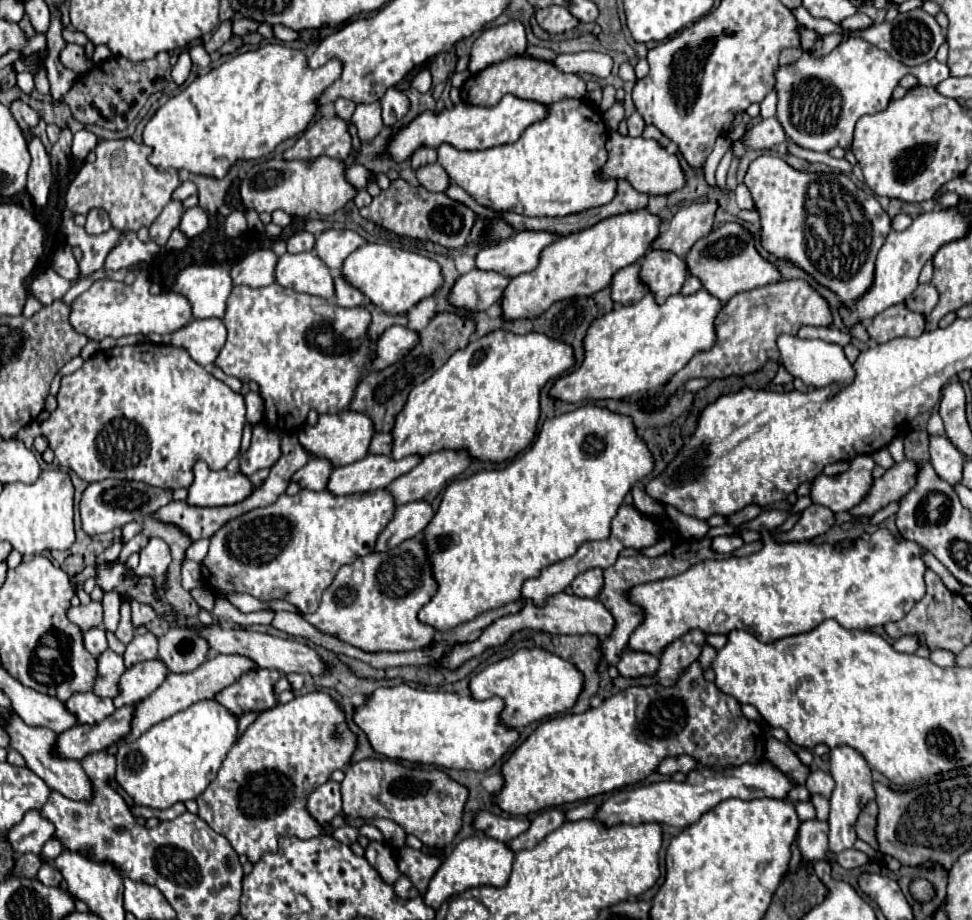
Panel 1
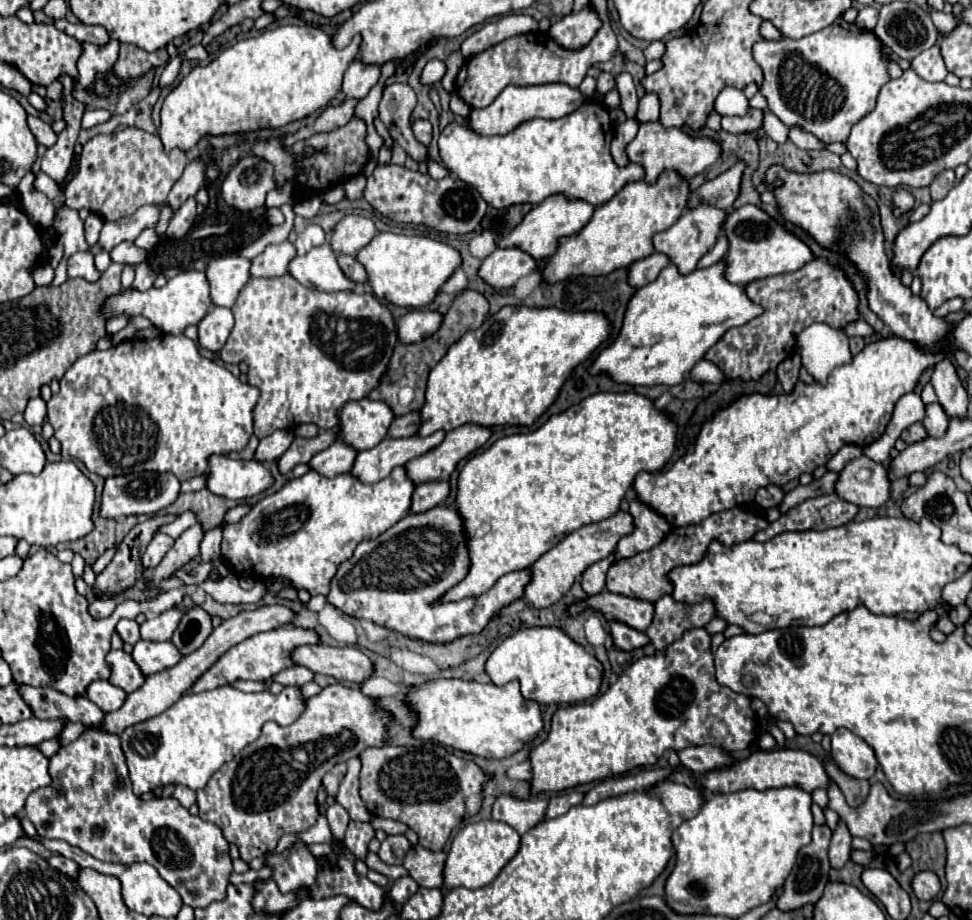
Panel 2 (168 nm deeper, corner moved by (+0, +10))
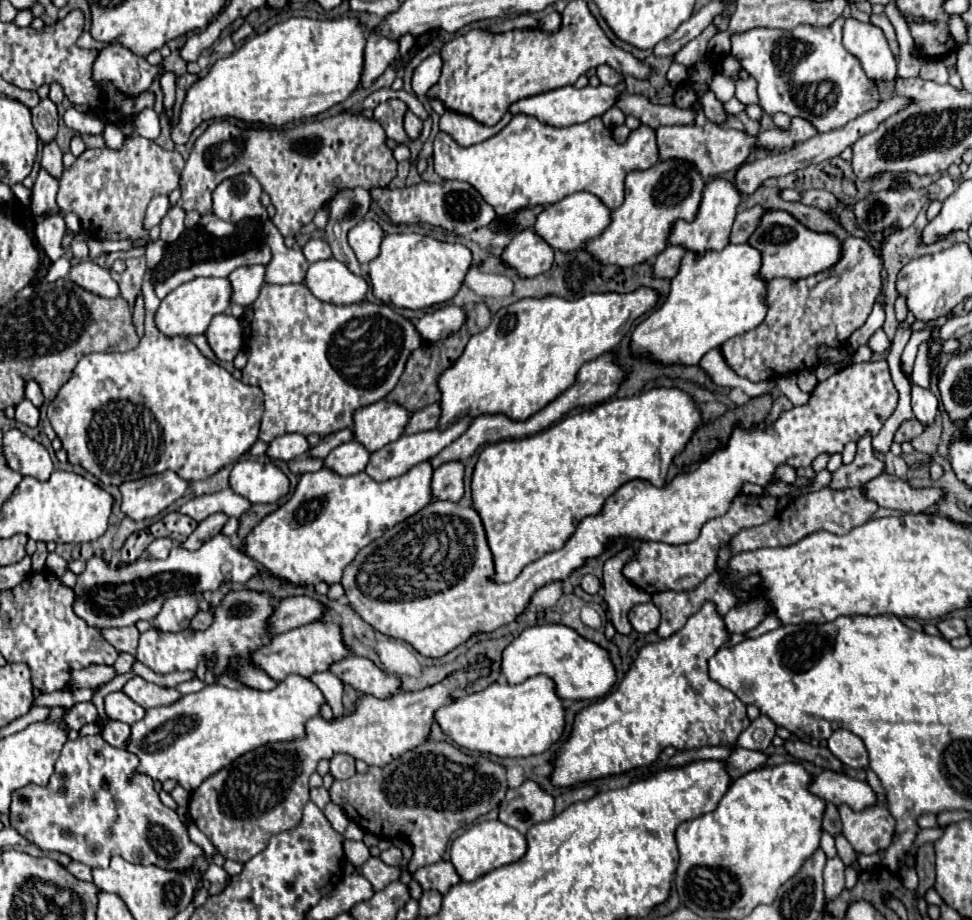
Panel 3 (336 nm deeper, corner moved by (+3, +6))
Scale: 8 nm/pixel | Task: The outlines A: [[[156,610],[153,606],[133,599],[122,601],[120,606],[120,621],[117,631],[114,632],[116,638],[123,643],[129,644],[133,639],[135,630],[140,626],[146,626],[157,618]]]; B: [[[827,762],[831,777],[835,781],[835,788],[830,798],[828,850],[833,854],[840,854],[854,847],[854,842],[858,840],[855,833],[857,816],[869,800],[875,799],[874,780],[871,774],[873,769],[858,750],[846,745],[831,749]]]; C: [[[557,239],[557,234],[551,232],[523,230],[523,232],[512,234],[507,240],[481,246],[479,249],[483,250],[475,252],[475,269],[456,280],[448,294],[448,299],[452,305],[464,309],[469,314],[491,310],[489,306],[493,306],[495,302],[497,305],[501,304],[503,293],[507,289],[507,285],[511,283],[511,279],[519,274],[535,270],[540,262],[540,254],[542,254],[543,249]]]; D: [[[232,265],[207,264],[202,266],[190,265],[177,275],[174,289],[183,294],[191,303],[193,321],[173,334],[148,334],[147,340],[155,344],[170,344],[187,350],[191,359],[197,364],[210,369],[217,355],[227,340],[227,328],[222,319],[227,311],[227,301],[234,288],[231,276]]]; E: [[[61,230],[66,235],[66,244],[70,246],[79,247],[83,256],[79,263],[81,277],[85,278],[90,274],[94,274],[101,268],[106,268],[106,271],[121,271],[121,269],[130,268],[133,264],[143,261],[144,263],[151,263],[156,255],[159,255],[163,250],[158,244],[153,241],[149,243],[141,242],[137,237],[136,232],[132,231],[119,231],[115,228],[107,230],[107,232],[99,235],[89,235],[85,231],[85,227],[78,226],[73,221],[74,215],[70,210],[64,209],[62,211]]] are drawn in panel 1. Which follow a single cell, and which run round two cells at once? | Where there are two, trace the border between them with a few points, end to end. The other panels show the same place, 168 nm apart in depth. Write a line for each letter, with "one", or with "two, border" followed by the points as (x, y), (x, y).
A: two, border (130, 601), (130, 620), (135, 629)
B: one
C: two, border (475, 267), (499, 271), (512, 277)
D: two, border (194, 319), (205, 317), (219, 317), (221, 319)
E: two, border (122, 231), (119, 241), (106, 255), (104, 267)

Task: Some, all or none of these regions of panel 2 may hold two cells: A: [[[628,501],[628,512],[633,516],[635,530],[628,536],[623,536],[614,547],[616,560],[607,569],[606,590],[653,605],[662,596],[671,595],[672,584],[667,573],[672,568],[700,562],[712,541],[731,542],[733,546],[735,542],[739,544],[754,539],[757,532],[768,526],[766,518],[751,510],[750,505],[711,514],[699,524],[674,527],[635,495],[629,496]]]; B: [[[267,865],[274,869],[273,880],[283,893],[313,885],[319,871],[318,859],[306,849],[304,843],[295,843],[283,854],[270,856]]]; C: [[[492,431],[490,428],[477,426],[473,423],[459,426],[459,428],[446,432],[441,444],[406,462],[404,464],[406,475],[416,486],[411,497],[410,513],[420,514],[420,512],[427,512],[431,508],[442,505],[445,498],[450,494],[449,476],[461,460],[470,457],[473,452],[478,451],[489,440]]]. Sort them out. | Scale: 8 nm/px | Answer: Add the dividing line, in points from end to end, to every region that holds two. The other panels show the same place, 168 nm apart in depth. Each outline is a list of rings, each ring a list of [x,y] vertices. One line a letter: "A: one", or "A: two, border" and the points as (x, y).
A: two, border (673, 526), (662, 540), (654, 546), (616, 560)
B: one
C: two, border (447, 481), (425, 481), (416, 486)

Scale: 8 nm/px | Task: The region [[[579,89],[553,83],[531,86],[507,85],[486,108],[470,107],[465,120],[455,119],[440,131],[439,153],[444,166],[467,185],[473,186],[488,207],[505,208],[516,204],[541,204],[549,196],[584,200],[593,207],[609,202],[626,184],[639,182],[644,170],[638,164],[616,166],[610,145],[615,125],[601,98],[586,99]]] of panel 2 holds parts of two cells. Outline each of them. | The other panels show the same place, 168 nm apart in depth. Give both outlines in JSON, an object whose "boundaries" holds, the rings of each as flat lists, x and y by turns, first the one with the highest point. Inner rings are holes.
{"boundaries":[[[561,83,525,87,507,85,493,103,486,108,470,107,465,123,473,132,482,136,505,136,505,134,513,132,519,124,532,118,555,120,575,111,583,104,583,101,586,101,586,96,579,91,579,89,573,89,567,84]],[[601,98,586,99,575,111,556,118,532,118,523,122,505,136,482,136,468,128,465,120,455,119,440,131,439,153,444,166,467,185,473,186,488,207,505,208,516,204,541,204,549,196,562,195,568,200,584,200,593,207,609,202,626,184,639,182,644,178,644,170,638,164,627,167,616,166,611,156,610,145,614,137,615,125]]]}

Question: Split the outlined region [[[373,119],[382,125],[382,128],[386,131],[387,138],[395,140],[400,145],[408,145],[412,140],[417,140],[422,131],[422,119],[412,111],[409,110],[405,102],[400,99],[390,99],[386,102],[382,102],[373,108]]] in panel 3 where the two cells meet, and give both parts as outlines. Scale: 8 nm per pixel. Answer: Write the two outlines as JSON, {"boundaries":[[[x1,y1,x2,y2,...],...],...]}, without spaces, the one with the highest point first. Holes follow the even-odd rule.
{"boundaries":[[[390,99,373,108,373,119,382,125,388,139,391,138,391,140,395,140,400,145,408,145,411,141,403,126,407,109,405,102,400,99]],[[409,108,407,109,403,120,403,126,411,141,417,140,418,136,420,136,420,132,423,128,422,122,420,117,416,116,416,114,410,111]]]}

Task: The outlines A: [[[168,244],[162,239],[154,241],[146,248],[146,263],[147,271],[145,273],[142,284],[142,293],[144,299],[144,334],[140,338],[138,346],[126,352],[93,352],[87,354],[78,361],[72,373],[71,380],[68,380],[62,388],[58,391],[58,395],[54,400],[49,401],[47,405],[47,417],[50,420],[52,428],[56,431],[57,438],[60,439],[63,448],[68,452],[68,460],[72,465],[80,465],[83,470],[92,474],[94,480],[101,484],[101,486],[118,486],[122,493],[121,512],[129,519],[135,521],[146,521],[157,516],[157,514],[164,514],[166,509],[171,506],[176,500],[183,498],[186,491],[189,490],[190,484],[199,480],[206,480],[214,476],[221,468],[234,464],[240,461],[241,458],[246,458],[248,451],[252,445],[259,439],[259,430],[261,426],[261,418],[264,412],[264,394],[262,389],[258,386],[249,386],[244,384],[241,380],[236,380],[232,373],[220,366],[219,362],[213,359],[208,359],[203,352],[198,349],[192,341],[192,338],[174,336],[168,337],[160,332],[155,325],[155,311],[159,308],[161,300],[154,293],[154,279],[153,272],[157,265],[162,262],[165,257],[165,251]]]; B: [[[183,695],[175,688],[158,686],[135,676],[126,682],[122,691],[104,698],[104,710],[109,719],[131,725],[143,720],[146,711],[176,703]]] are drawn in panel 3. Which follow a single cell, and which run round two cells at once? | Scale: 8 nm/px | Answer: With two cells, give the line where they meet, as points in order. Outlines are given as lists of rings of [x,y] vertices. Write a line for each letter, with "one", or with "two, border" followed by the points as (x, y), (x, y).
A: two, border (190, 483), (175, 471), (165, 470), (124, 481), (119, 487)
B: two, border (120, 691), (123, 691), (147, 710)

